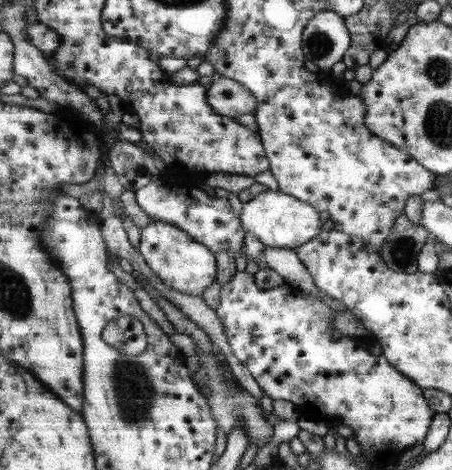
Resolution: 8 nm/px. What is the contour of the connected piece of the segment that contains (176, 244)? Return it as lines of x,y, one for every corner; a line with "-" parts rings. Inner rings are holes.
155,221
140,231
138,250
164,284
193,296
200,296
208,286
214,284
218,268
215,265
214,255
203,247
203,244
195,242
195,238
190,234
163,221

